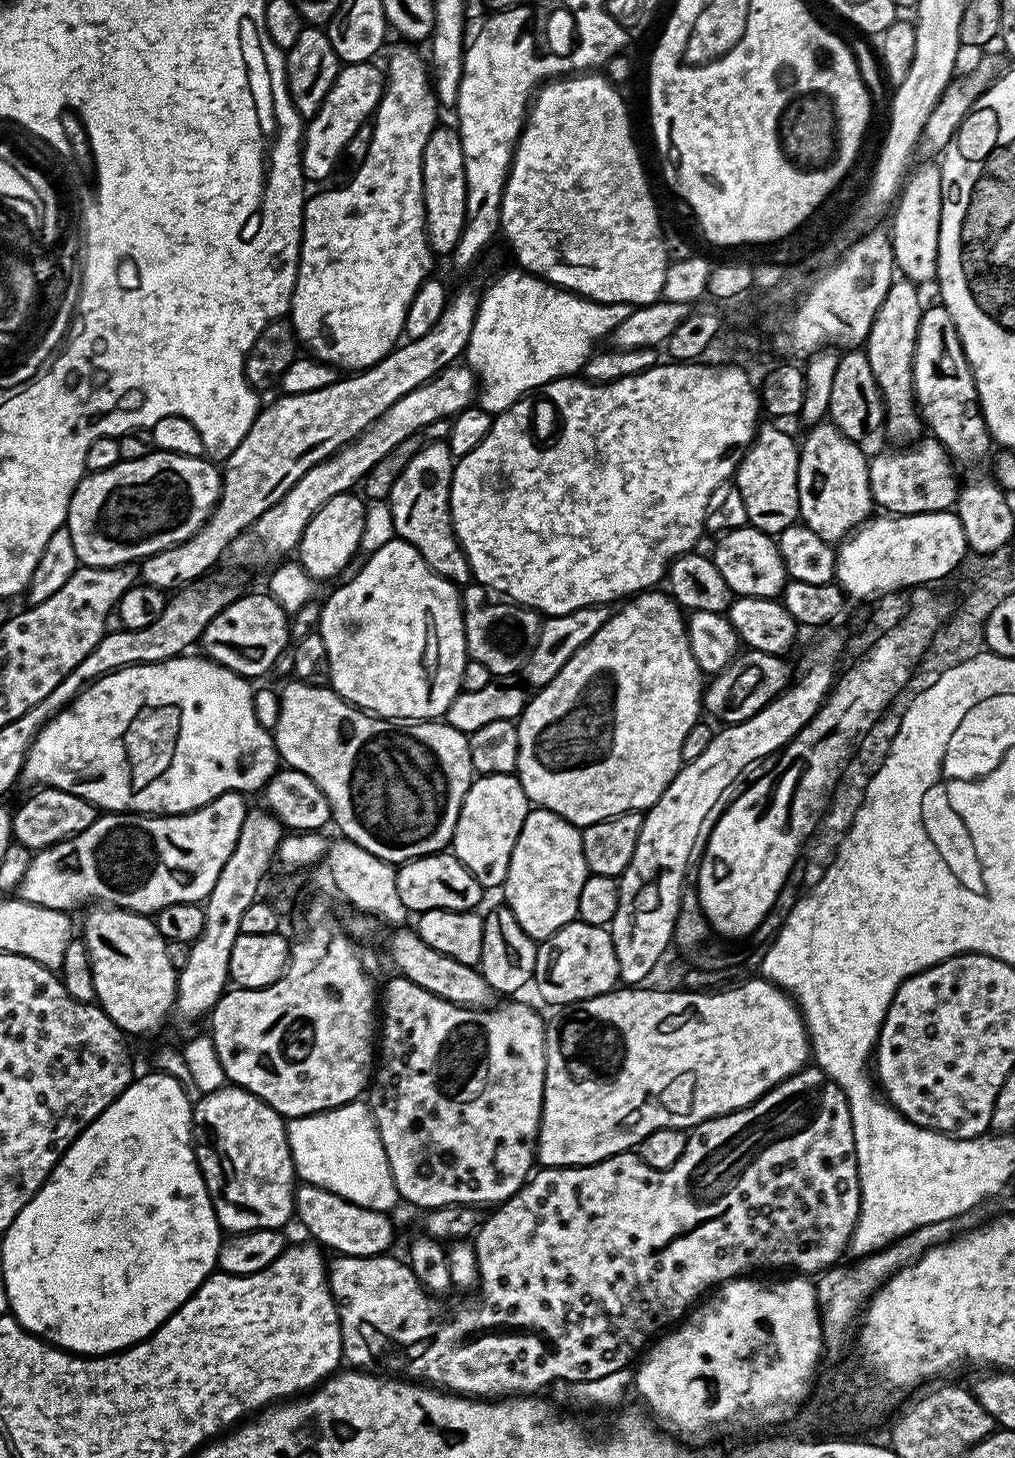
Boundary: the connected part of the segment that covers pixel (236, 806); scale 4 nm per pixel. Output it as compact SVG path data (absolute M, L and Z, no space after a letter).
M227 792L210 802L206 802L206 806L202 806L198 810L177 816L149 816L142 812L104 812L97 815L94 826L86 826L86 830L82 830L82 834L74 834L54 846L41 848L33 855L29 870L26 871L25 877L19 884L19 899L38 906L46 906L50 910L62 910L66 913L71 913L72 908L80 908L83 904L92 906L99 902L104 906L124 908L128 912L141 914L155 914L161 912L166 906L174 906L175 904L200 904L207 901L210 890L214 890L214 882L218 882L218 874L222 874L222 866L226 866L230 854L234 854L238 833L242 831L242 822L246 822L246 814L250 804L249 801L244 800L247 799L243 792Z

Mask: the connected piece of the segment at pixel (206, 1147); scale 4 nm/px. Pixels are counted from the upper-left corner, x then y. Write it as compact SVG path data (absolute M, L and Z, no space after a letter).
M223 1086L216 1092L209 1092L201 1095L195 1101L192 1109L192 1143L196 1149L196 1161L200 1167L200 1172L204 1175L206 1182L206 1190L212 1199L212 1205L216 1211L216 1217L220 1223L221 1229L225 1233L249 1232L250 1230L266 1230L267 1228L285 1227L284 1223L294 1216L296 1206L296 1190L298 1187L298 1177L296 1175L296 1167L288 1154L288 1130L286 1127L285 1117L277 1114L266 1102L262 1102L254 1094L250 1094L245 1088L237 1088L235 1086Z

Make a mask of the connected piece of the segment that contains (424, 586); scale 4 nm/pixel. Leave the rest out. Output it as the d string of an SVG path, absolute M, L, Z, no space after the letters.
M393 538L386 542L378 551L367 557L368 561L345 582L341 588L336 588L328 596L324 609L320 612L320 625L318 631L322 642L325 643L326 658L328 659L327 683L333 688L347 704L353 704L364 712L370 712L373 716L380 716L383 720L395 720L407 722L410 720L440 720L447 717L450 702L462 690L462 670L469 662L468 647L464 637L464 608L460 604L460 596L457 585L451 584L446 578L442 578L430 566L426 566L426 558L410 546L410 542Z

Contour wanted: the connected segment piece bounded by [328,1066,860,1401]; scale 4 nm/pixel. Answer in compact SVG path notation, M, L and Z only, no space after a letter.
M805 1066L801 1072L778 1082L778 1086L762 1094L762 1098L758 1098L750 1106L697 1124L688 1132L682 1158L678 1158L678 1162L674 1162L674 1166L666 1170L654 1170L646 1166L646 1162L642 1162L642 1158L637 1156L635 1151L614 1154L602 1162L587 1164L581 1168L541 1167L508 1201L493 1207L489 1211L492 1213L483 1217L480 1227L474 1233L480 1271L480 1301L472 1300L469 1304L458 1305L456 1312L450 1313L445 1320L432 1313L436 1308L432 1301L435 1299L428 1289L422 1286L411 1264L399 1264L392 1254L337 1255L336 1261L328 1264L328 1285L340 1319L342 1356L347 1363L348 1360L352 1363L349 1365L353 1369L362 1372L387 1374L392 1378L403 1378L445 1392L455 1392L458 1396L490 1401L510 1396L540 1394L547 1384L552 1384L555 1380L583 1384L586 1380L606 1378L606 1374L628 1368L631 1360L635 1361L665 1329L683 1321L689 1309L705 1293L728 1280L738 1280L749 1274L759 1273L756 1272L759 1268L788 1268L784 1270L791 1270L796 1274L820 1274L832 1267L843 1257L840 1255L844 1251L849 1251L859 1209L860 1179L854 1150L854 1126L850 1122L850 1106L846 1102L846 1094L842 1094L842 1090L821 1068Z

